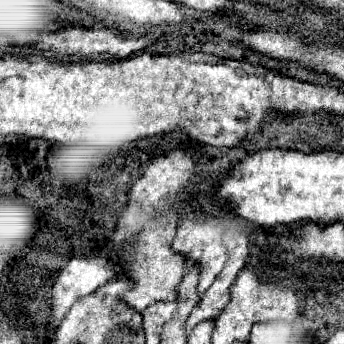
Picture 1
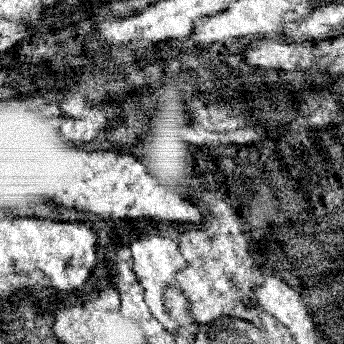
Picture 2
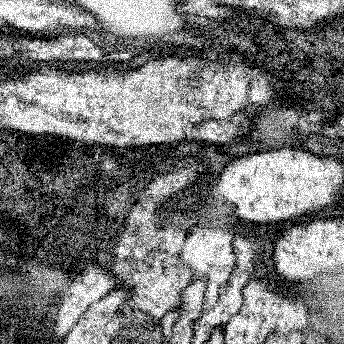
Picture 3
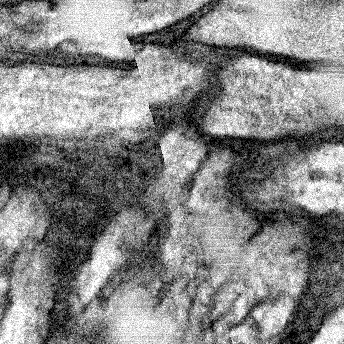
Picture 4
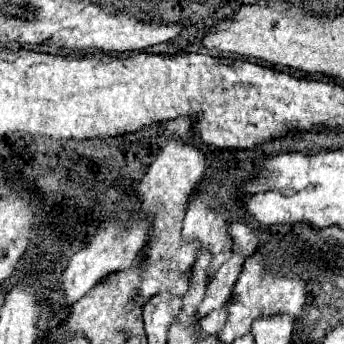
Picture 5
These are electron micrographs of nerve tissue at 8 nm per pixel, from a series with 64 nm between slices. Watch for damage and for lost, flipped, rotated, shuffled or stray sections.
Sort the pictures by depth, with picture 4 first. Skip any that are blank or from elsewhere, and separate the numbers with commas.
4, 5, 1, 3, 2

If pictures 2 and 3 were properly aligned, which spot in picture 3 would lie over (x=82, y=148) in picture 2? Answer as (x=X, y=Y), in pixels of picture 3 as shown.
(x=276, y=148)

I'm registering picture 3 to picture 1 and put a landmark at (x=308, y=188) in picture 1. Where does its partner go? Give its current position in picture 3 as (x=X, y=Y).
(x=323, y=188)

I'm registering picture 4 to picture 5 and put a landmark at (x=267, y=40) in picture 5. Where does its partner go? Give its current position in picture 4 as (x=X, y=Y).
(x=263, y=29)

